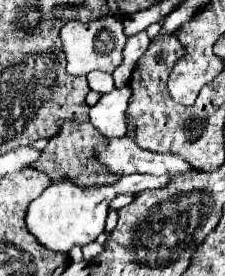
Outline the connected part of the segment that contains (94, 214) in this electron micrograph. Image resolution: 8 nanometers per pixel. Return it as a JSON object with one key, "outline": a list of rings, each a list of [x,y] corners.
{"outline":[[[130,174],[130,176],[122,178],[122,182],[102,184],[102,186],[86,186],[86,188],[82,188],[70,180],[58,180],[58,182],[52,182],[28,206],[26,224],[28,224],[30,234],[34,234],[36,240],[42,246],[46,246],[48,250],[70,252],[72,244],[84,246],[84,244],[94,242],[100,234],[104,234],[110,202],[118,194],[136,194],[146,188],[162,188],[162,186],[166,186],[166,182],[168,182],[168,176],[148,176],[148,174]]]}

